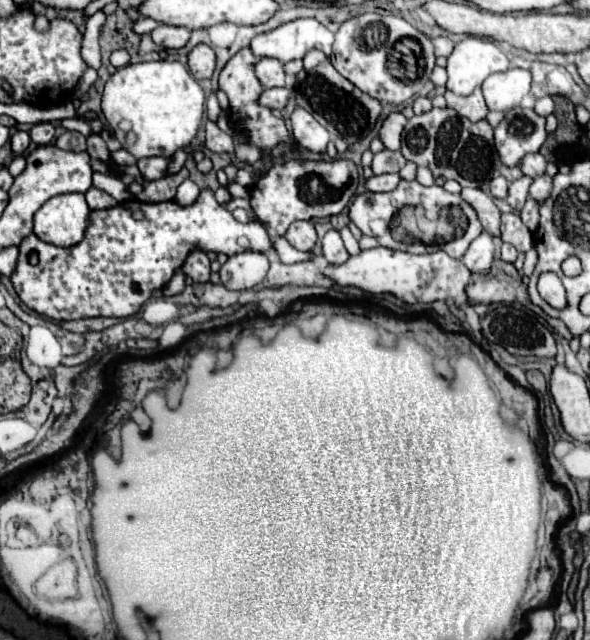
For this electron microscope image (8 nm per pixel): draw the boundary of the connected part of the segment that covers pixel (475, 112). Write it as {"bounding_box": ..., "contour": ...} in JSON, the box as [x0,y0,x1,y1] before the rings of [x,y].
{"bounding_box":[444,88,488,122],"contour":[[[476,88],[470,96],[458,96],[458,94],[446,90],[444,96],[446,96],[448,106],[454,108],[458,114],[466,116],[470,122],[478,122],[478,120],[486,118],[486,114],[488,114],[488,108],[486,108],[486,102],[482,96],[482,88]]]}

